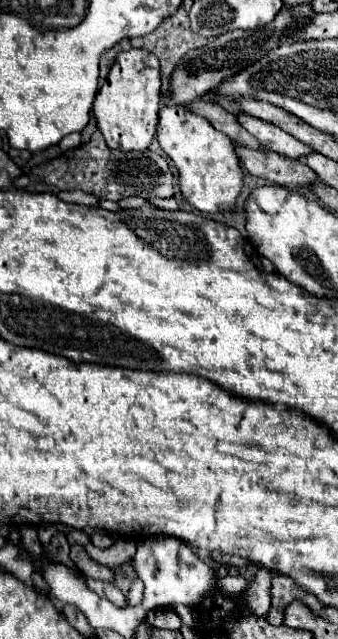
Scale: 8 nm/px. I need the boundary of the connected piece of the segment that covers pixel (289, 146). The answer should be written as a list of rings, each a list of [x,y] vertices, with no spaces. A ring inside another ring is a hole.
[[[235,114],[235,118],[239,120],[239,124],[247,132],[251,132],[261,142],[261,146],[267,146],[269,150],[275,150],[275,152],[291,156],[291,158],[299,158],[303,154],[313,152],[307,144],[299,142],[297,138],[293,138],[291,134],[283,132],[281,128],[277,128],[273,124],[267,124],[267,122],[259,120],[259,118],[253,118],[249,114]]]

